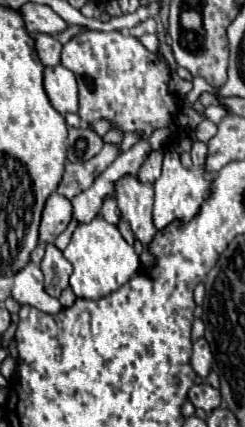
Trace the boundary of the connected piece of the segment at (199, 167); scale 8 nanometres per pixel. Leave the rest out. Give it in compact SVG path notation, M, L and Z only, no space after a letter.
M194 141L192 145L192 169L184 169L178 153L174 151L172 145L168 145L164 149L164 163L162 163L162 175L160 179L154 181L154 225L166 227L172 219L192 219L192 215L196 215L196 211L200 209L200 203L204 201L204 195L208 195L208 187L210 187L210 179L206 177L204 171L204 161L206 161L206 143L202 141Z

